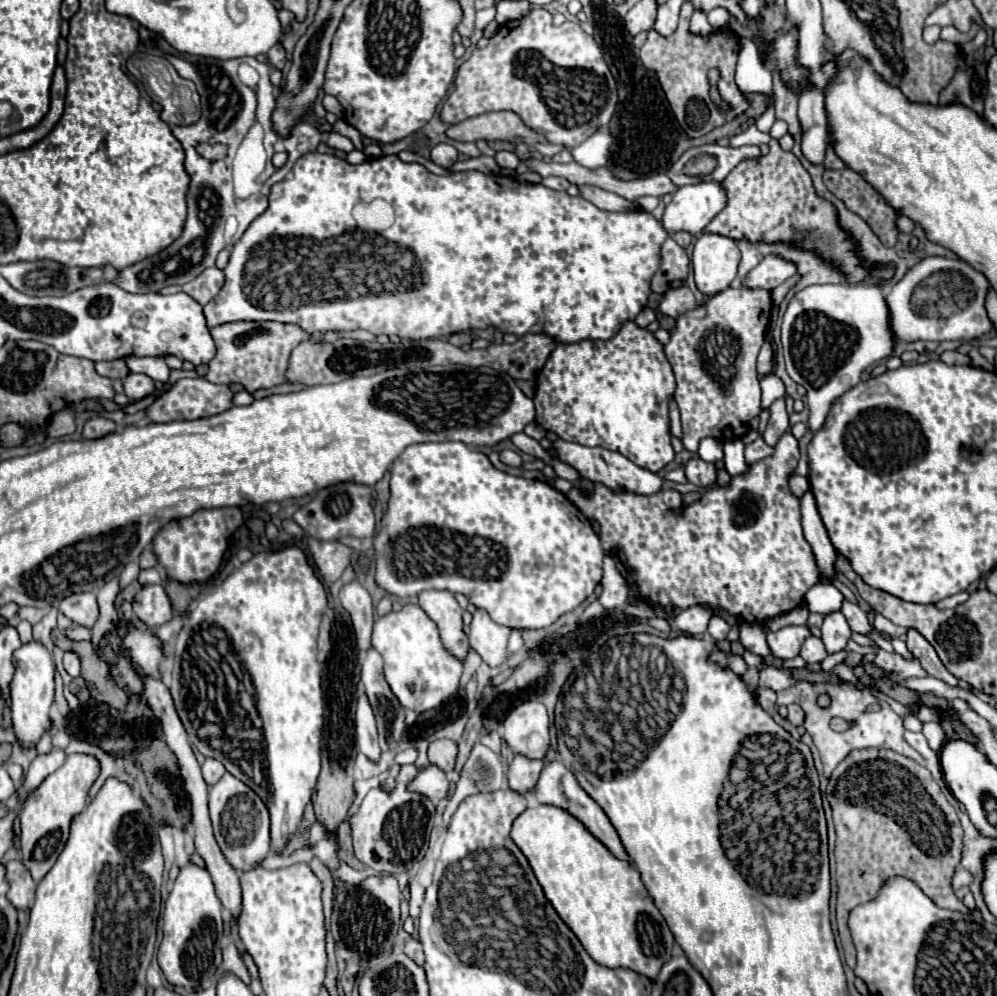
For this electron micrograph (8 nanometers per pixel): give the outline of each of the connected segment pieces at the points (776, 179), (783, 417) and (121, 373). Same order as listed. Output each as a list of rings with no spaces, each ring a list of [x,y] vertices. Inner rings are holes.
[[[776,139],[770,141],[770,151],[766,155],[742,159],[722,181],[722,189],[726,191],[728,203],[708,223],[706,233],[718,233],[748,243],[786,243],[810,251],[826,265],[838,269],[848,283],[862,283],[874,277],[884,285],[894,279],[894,263],[864,267],[858,241],[850,231],[840,227],[834,203],[816,193],[810,173],[802,167],[798,157],[792,151],[784,151]]]
[[[780,399],[780,401],[772,403],[772,407],[770,407],[770,421],[768,421],[768,427],[766,427],[764,435],[762,435],[766,445],[774,447],[776,441],[788,431],[788,427],[790,427],[788,425],[788,413],[786,413],[784,401]]]
[[[116,359],[116,361],[96,361],[94,367],[96,367],[98,375],[104,375],[108,379],[122,379],[122,377],[126,377],[130,373],[122,359]]]

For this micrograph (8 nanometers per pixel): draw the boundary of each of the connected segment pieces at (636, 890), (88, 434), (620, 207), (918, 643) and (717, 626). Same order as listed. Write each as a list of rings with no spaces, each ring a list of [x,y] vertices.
[[[538,805],[526,809],[514,821],[510,837],[526,855],[538,883],[544,889],[546,899],[558,911],[560,919],[574,931],[574,935],[578,935],[582,947],[596,963],[612,969],[618,967],[632,969],[648,979],[654,979],[658,975],[662,965],[670,959],[674,937],[662,913],[654,905],[654,899],[646,891],[640,873],[630,863],[616,859],[594,835],[586,831],[586,827],[580,821],[576,821],[568,811],[552,805]]]
[[[90,419],[84,425],[84,439],[102,439],[106,435],[112,435],[114,431],[118,431],[114,421],[110,421],[110,419]]]
[[[580,185],[578,189],[580,189],[580,195],[582,195],[586,201],[594,203],[594,205],[596,205],[598,209],[602,209],[602,211],[628,211],[628,209],[634,209],[634,207],[636,207],[634,203],[622,199],[620,195],[614,195],[614,193],[610,193],[610,191],[600,189],[600,187]]]
[[[908,629],[908,639],[906,639],[906,645],[908,645],[908,651],[922,663],[922,669],[930,675],[930,677],[936,677],[944,683],[948,683],[950,687],[958,687],[958,679],[954,679],[954,675],[950,675],[946,671],[946,667],[942,665],[942,661],[938,659],[934,647],[914,629]]]
[[[712,617],[712,619],[710,619],[708,633],[710,633],[714,639],[718,639],[718,641],[726,639],[728,631],[730,631],[730,625],[728,625],[728,623],[726,623],[722,617]]]

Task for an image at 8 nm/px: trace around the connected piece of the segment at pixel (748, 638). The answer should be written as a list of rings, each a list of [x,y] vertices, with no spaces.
[[[740,623],[740,643],[744,645],[744,649],[748,649],[754,655],[760,657],[768,657],[770,649],[766,643],[766,635],[762,633],[762,627],[758,623]]]

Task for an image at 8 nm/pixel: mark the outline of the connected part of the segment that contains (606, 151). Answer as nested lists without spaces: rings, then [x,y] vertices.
[[[598,131],[594,135],[590,135],[584,143],[580,143],[578,147],[570,149],[572,155],[576,155],[576,161],[584,167],[596,169],[596,167],[604,167],[608,163],[608,155],[610,155],[610,145],[612,145],[614,137],[606,131]]]

